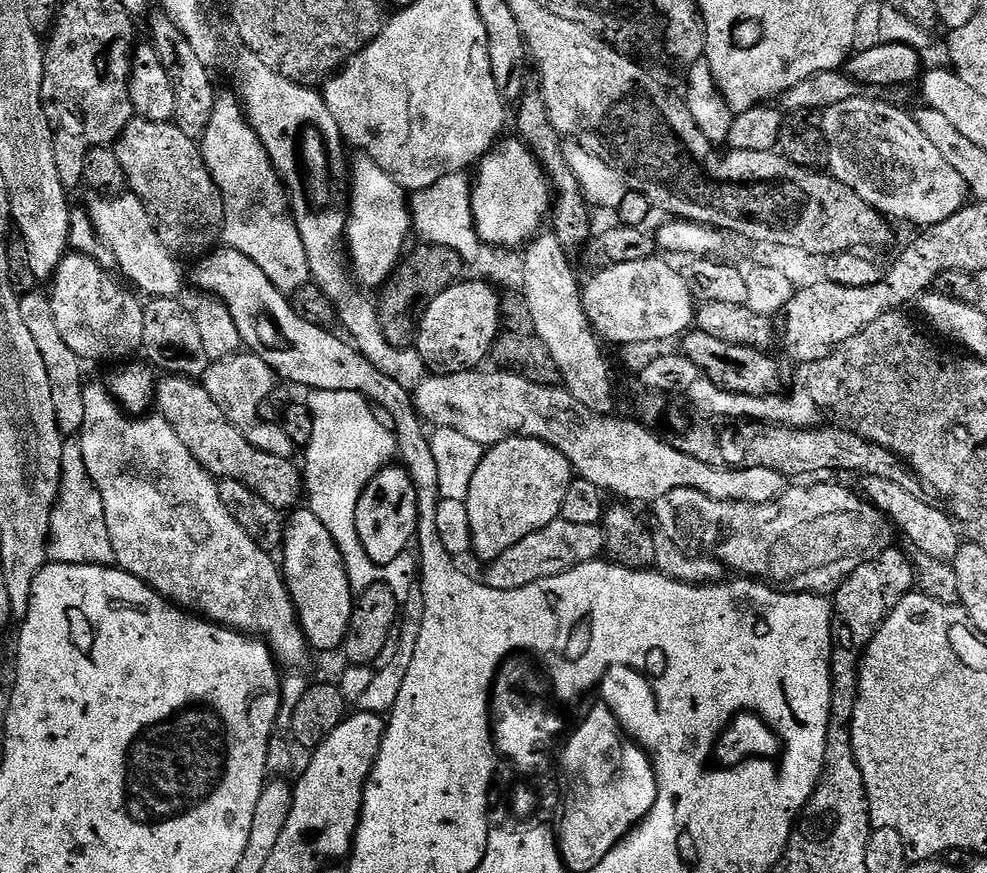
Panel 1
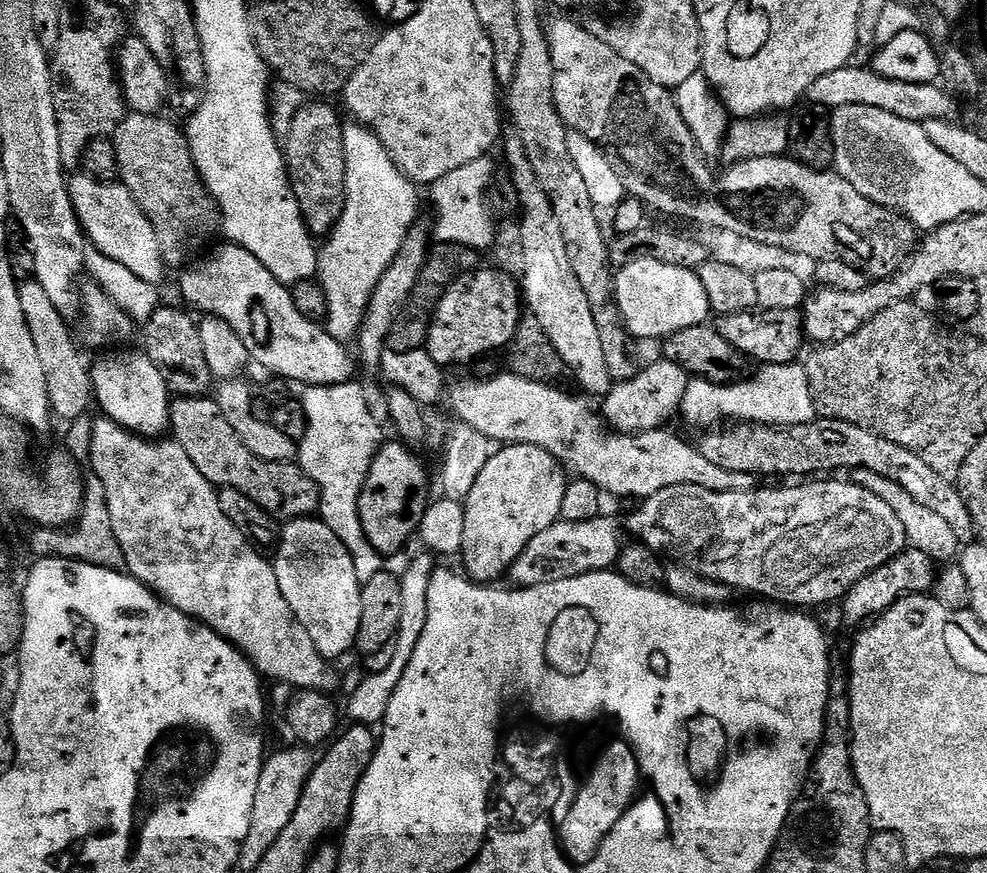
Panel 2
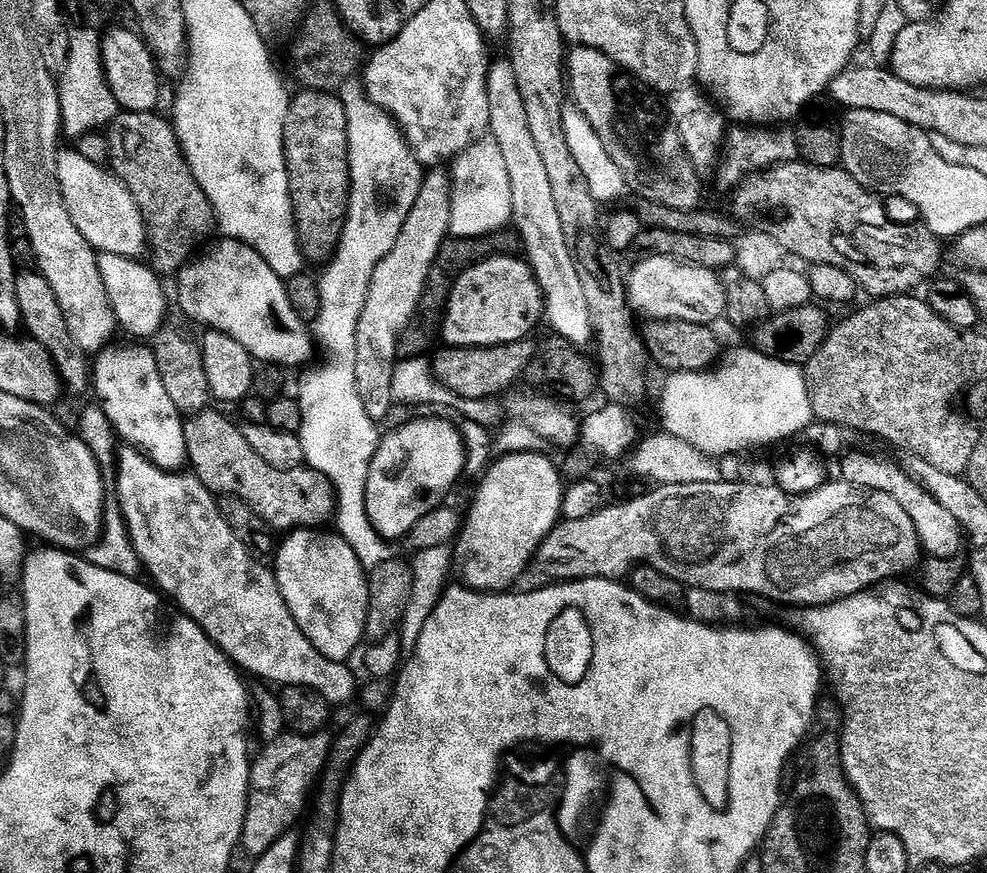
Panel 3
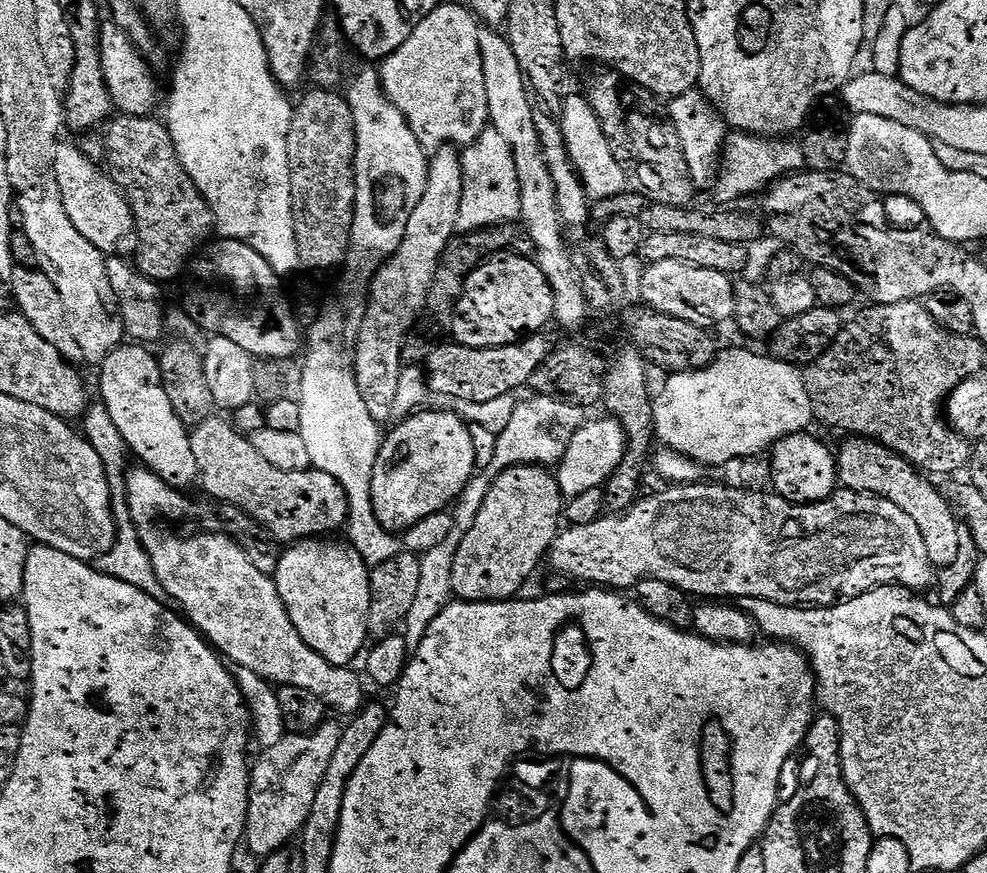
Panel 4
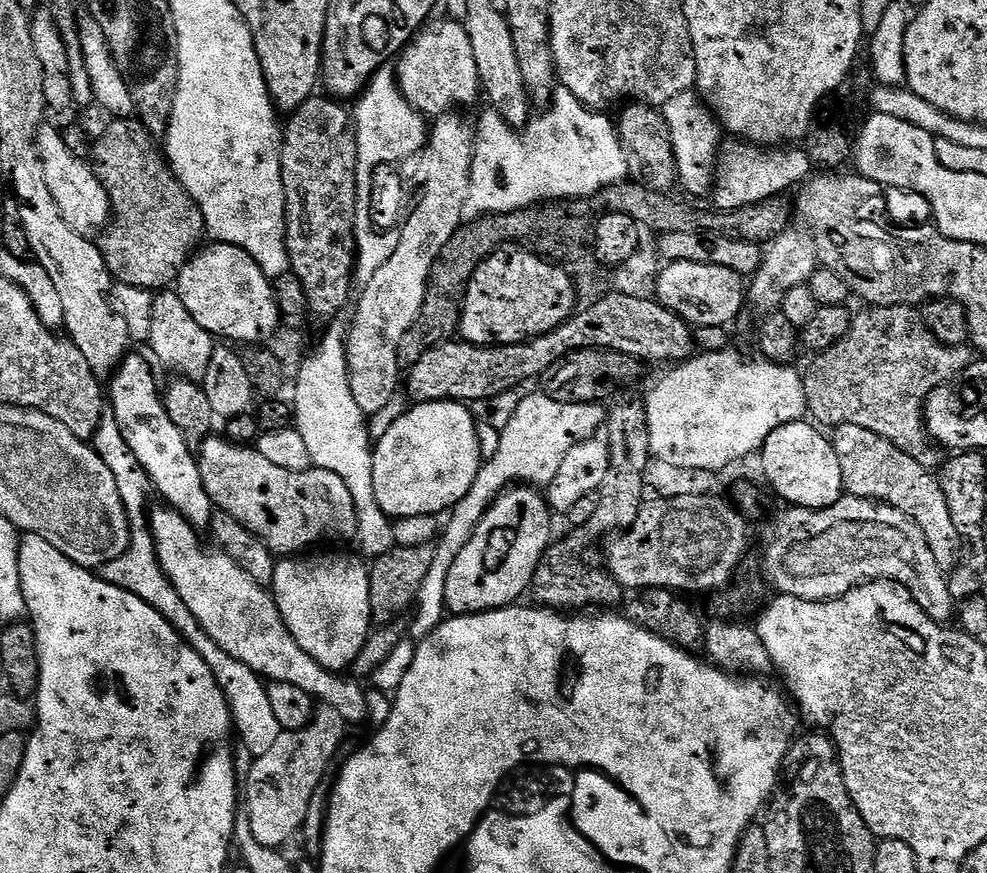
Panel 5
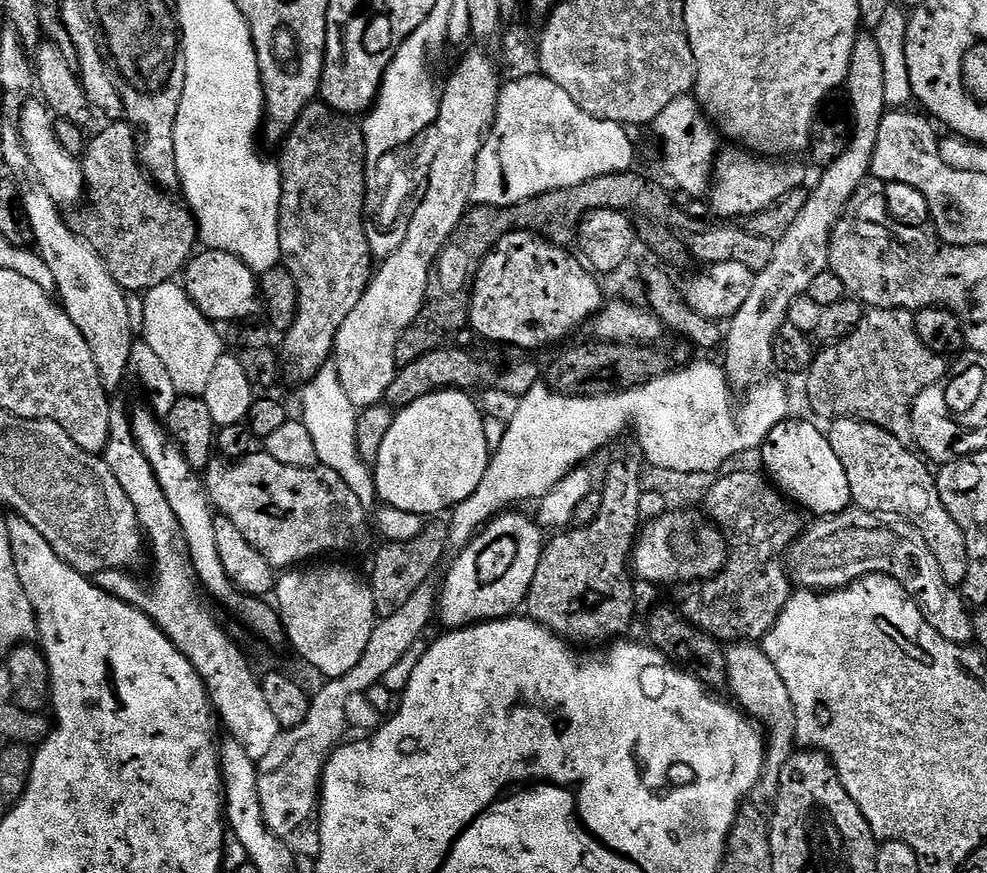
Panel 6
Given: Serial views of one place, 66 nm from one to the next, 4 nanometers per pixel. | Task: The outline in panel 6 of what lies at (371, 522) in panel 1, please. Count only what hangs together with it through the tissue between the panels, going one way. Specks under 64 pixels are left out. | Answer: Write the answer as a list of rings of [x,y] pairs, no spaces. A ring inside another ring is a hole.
[[[447,388],[445,392],[426,394],[426,398],[418,398],[418,402],[395,413],[393,425],[382,441],[374,463],[376,494],[381,505],[425,518],[436,518],[439,512],[447,513],[478,490],[478,482],[482,482],[482,474],[486,474],[488,469],[490,449],[484,429],[485,413],[481,405],[479,408],[468,396],[471,395],[467,391]]]

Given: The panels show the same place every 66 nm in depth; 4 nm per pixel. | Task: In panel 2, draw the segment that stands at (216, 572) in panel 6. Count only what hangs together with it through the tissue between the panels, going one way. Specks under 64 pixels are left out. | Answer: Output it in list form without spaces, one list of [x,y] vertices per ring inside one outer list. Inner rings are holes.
[[[112,350],[100,361],[92,364],[92,394],[95,403],[100,404],[100,408],[107,419],[113,420],[118,426],[122,426],[135,436],[145,438],[160,438],[169,431],[172,422],[172,402],[166,378],[162,376],[162,371],[150,360],[144,350],[138,352],[124,352],[128,350]]]

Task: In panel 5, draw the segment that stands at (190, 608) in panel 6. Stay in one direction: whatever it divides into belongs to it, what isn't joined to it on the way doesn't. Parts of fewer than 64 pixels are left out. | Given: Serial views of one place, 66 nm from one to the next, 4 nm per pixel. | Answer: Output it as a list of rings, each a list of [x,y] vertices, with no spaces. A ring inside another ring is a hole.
[[[105,410],[102,414],[98,430],[90,443],[102,458],[102,462],[106,462],[106,466],[110,466],[110,474],[114,474],[114,482],[118,482],[118,490],[124,499],[125,508],[128,509],[129,521],[136,522],[132,524],[132,537],[128,548],[121,556],[114,558],[114,562],[103,564],[98,569],[98,575],[106,582],[110,582],[110,586],[118,586],[122,590],[142,598],[142,602],[154,606],[154,610],[158,610],[158,614],[166,617],[180,631],[180,637],[191,648],[198,650],[198,654],[202,654],[202,662],[206,662],[206,666],[210,666],[218,686],[222,686],[224,697],[228,700],[228,707],[232,709],[232,723],[235,731],[237,733],[244,732],[243,748],[250,750],[250,754],[254,758],[266,754],[273,748],[274,742],[278,742],[282,729],[278,726],[278,717],[275,716],[274,710],[270,706],[265,681],[257,672],[250,670],[250,666],[246,666],[246,662],[238,662],[238,658],[226,654],[226,650],[222,650],[218,646],[218,642],[214,642],[214,638],[210,638],[210,634],[206,634],[206,630],[202,630],[198,618],[194,618],[194,614],[190,614],[186,602],[182,602],[182,598],[178,598],[178,590],[174,590],[174,586],[166,578],[156,557],[156,543],[151,531],[145,525],[143,528],[136,521],[142,519],[143,516],[145,519],[146,513],[149,511],[150,481],[146,470],[142,470],[138,458],[134,458],[130,446],[126,446],[126,438],[122,438],[122,430],[118,430],[118,422],[111,410]]]

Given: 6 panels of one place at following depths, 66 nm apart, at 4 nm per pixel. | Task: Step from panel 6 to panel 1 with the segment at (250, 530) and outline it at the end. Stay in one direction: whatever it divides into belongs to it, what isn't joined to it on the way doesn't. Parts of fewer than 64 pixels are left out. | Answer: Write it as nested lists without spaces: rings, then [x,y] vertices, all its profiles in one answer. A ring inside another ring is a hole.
[[[165,375],[156,385],[154,404],[159,415],[172,424],[172,429],[186,450],[190,450],[196,461],[217,481],[242,482],[242,486],[254,490],[262,502],[270,502],[270,506],[274,506],[281,514],[295,509],[301,503],[305,495],[301,469],[297,465],[295,468],[292,460],[274,458],[274,454],[262,454],[258,446],[250,446],[238,426],[230,423],[226,414],[218,410],[218,402],[210,398],[203,383],[185,376]]]

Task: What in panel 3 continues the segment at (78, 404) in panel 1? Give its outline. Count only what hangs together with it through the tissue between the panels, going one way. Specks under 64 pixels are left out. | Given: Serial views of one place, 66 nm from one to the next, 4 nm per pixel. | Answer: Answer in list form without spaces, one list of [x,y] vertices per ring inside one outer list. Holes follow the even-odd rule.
[[[24,270],[16,278],[16,297],[23,331],[28,331],[33,341],[39,344],[52,358],[56,373],[59,374],[63,387],[74,395],[80,396],[89,391],[92,384],[92,369],[89,357],[70,338],[70,326],[66,326],[66,318],[62,314],[62,306],[58,306],[58,298],[50,287],[50,282],[38,270]]]

